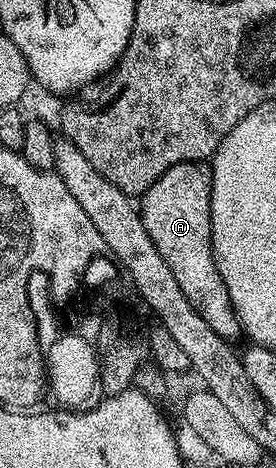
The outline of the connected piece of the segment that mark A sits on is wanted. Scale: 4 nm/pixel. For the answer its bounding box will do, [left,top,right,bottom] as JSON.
[139,160,242,342]

